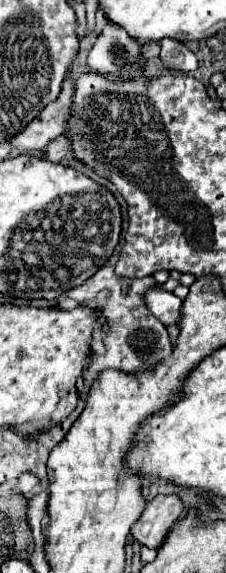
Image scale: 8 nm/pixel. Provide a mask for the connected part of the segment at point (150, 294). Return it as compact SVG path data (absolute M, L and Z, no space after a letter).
M155 287L149 289L143 295L143 301L147 305L147 309L163 323L163 325L171 325L171 323L179 323L179 313L181 313L181 299L169 291L165 291L163 287Z

